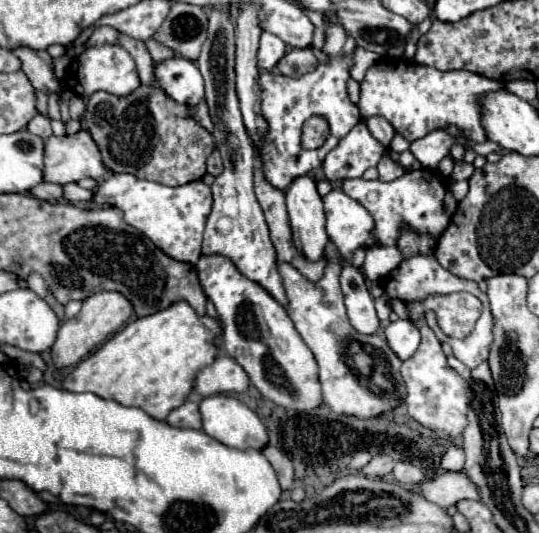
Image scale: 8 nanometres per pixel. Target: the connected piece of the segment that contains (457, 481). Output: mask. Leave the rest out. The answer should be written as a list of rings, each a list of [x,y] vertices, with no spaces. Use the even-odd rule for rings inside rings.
[[[446,472],[436,476],[434,480],[422,482],[420,494],[442,508],[448,508],[450,504],[463,499],[480,501],[478,488],[474,488],[474,484],[462,472]]]

